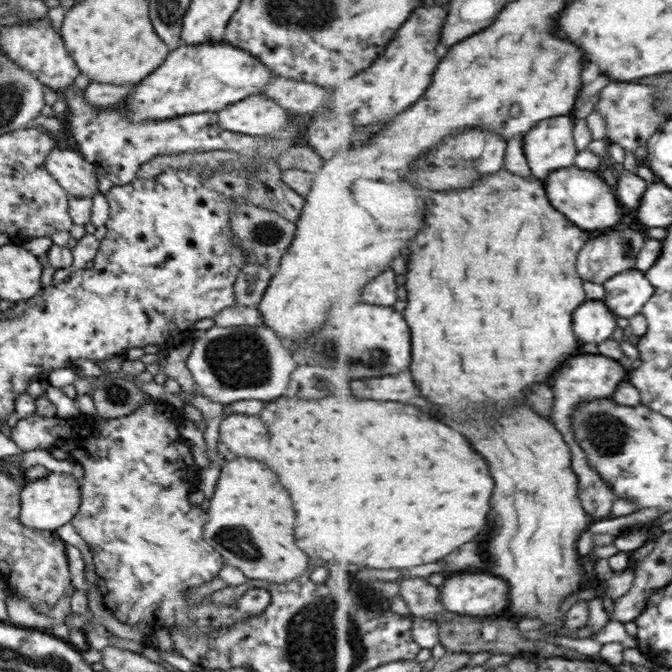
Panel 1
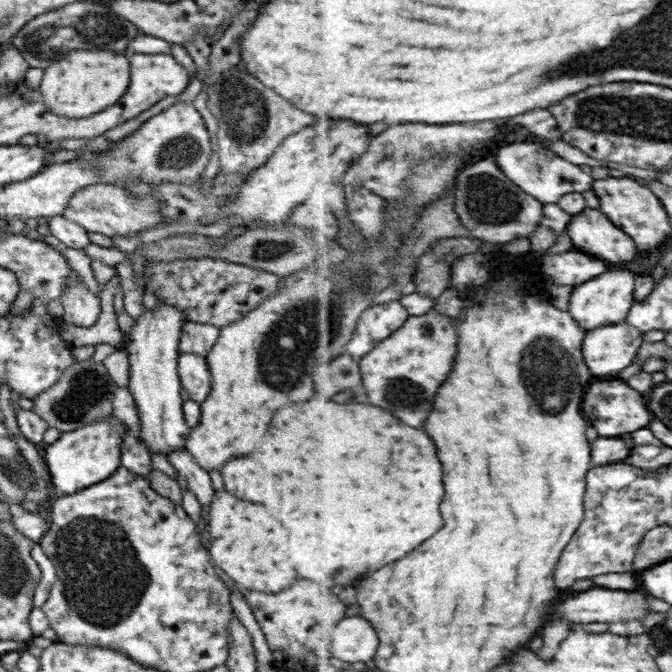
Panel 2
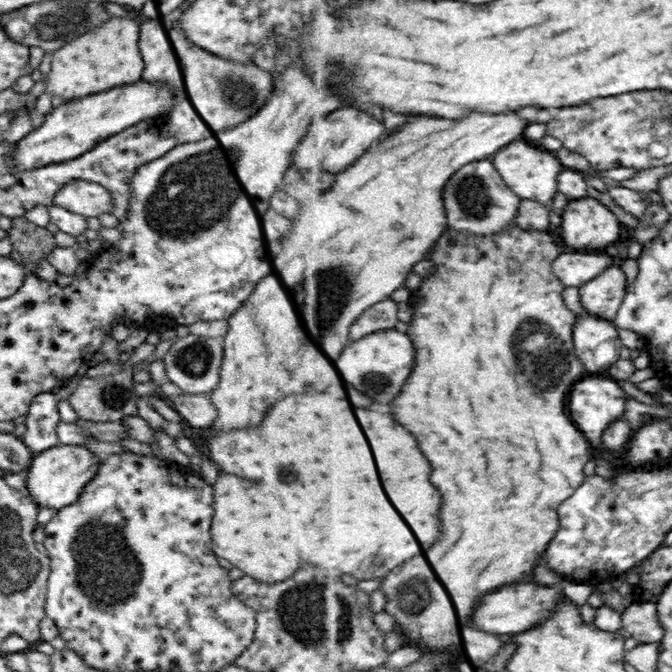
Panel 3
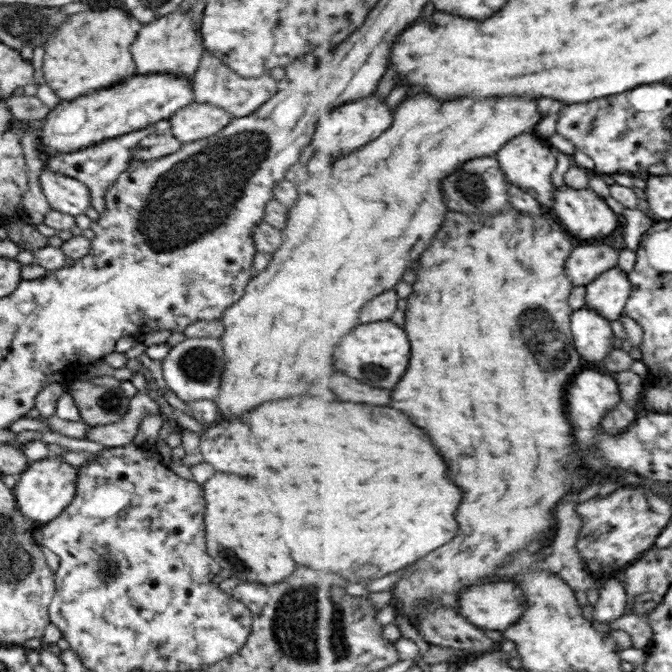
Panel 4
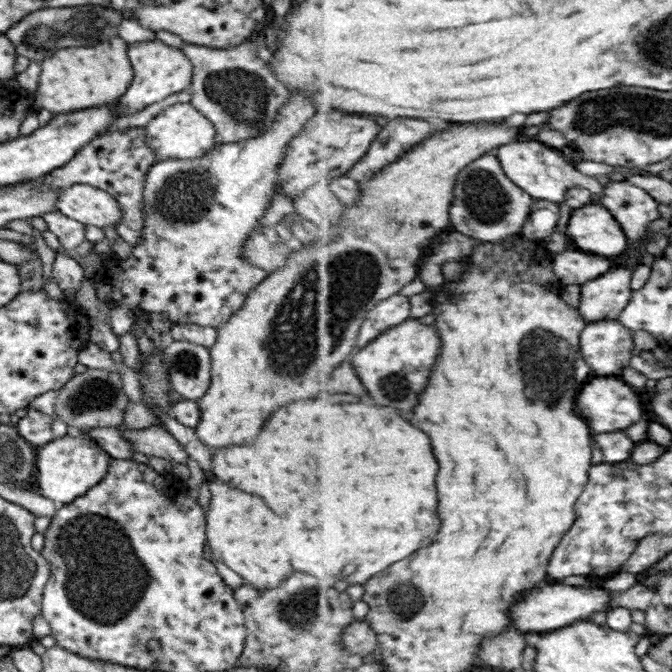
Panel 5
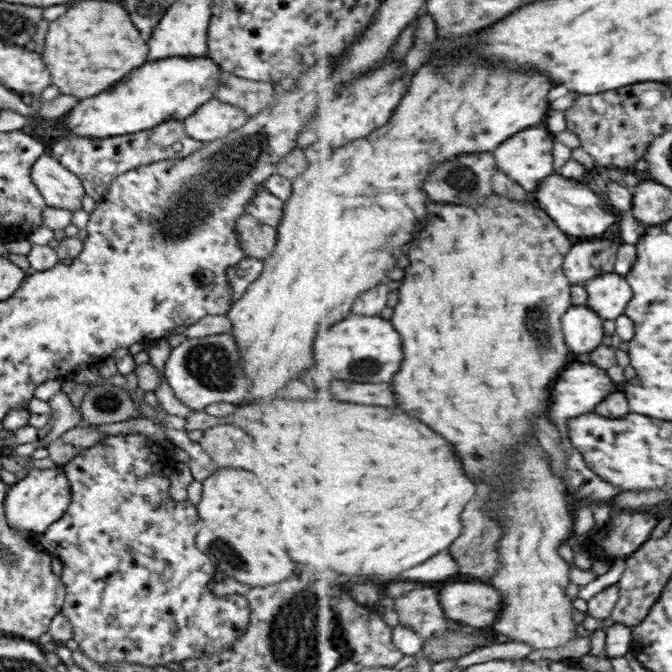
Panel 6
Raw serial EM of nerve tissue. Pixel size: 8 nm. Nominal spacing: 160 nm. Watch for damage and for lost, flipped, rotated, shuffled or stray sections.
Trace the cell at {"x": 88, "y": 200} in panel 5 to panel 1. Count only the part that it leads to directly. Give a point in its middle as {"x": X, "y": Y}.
{"x": 74, "y": 173}

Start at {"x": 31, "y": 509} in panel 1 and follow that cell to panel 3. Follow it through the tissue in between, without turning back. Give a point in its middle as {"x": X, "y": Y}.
{"x": 56, "y": 477}

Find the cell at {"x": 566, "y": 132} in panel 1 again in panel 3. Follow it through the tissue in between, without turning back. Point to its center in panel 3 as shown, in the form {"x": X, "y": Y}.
{"x": 533, "y": 174}

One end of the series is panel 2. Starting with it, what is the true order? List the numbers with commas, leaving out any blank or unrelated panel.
2, 5, 3, 4, 6, 1

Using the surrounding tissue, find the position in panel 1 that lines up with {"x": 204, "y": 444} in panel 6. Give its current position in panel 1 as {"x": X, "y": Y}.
{"x": 222, "y": 439}

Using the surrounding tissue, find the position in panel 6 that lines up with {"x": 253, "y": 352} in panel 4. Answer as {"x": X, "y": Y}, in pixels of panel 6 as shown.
{"x": 253, "y": 352}

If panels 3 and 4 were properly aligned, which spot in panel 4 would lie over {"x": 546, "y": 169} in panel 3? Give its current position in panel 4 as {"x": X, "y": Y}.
{"x": 550, "y": 167}

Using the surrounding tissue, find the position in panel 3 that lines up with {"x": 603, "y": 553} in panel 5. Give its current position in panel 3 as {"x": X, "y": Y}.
{"x": 598, "y": 556}

